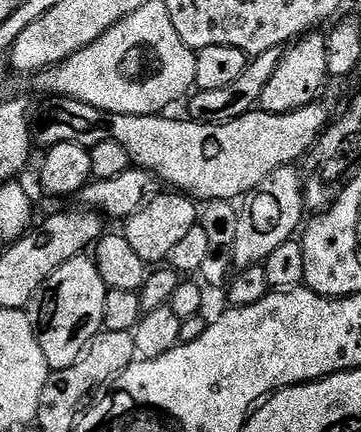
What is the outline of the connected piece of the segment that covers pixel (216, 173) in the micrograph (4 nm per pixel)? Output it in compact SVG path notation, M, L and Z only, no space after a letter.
M60 97L53 107L48 107L34 131L34 139L41 148L47 149L59 143L77 143L92 148L102 141L114 141L126 149L129 160L139 170L151 173L157 180L169 183L169 188L195 197L200 201L210 199L239 200L239 195L247 196L255 191L270 173L279 167L291 167L299 164L303 155L307 156L316 145L316 140L324 134L329 126L328 111L320 101L306 105L297 111L275 115L263 109L257 109L225 123L193 123L187 117L181 119L163 119L163 114L155 115L119 115L98 109L94 105L86 105L77 99Z

